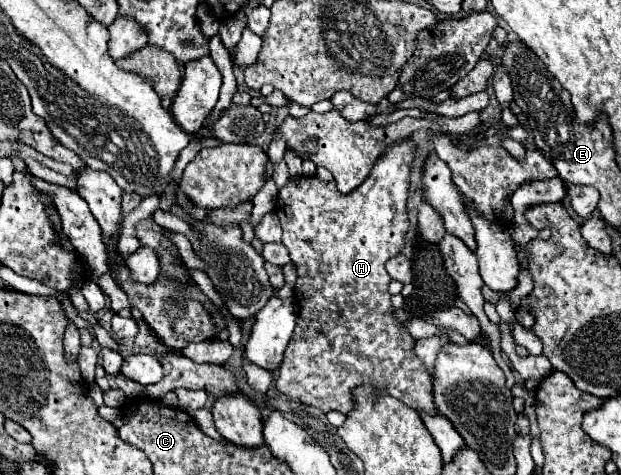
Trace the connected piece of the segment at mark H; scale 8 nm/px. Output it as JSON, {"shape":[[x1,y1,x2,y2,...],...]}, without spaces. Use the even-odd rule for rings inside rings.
{"shape":[[409,139,397,141,379,157,367,181,345,197,335,189,333,181,325,183,305,175,291,177,287,185,279,189,277,217,283,227,283,245,287,247,299,277,295,283,297,327,285,349,277,389,287,397,297,397,301,403,321,409,323,413,331,409,349,413,353,407,351,389,363,383,385,387,389,395,413,409,433,409,431,377,411,351,415,339,403,331,399,321,391,315,393,305,387,291,391,277,385,271,385,261,399,255,405,247,405,233,409,229,407,189,413,147,415,145]]}

